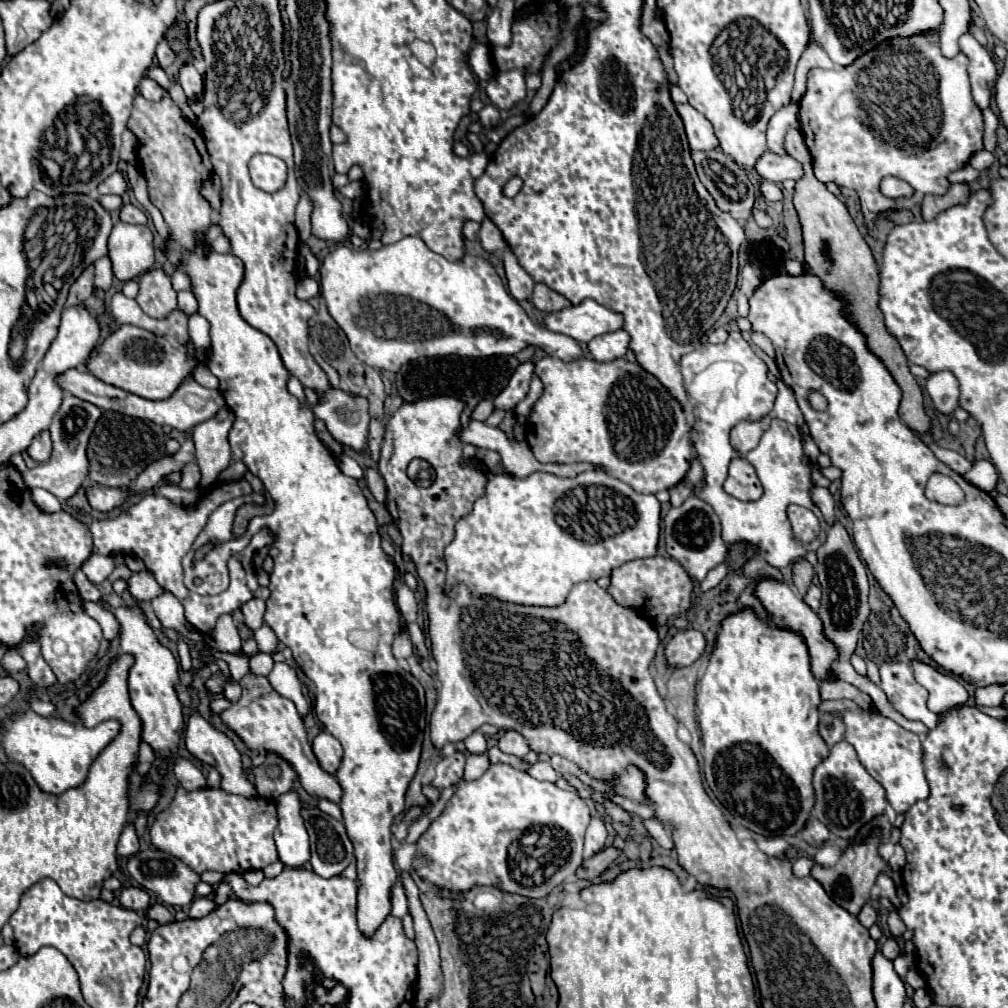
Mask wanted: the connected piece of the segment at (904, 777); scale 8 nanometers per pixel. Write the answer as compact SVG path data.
M838 699L838 701L820 701L818 711L822 713L836 713L840 715L846 731L844 741L848 741L856 753L860 763L866 771L884 787L888 803L896 809L896 813L906 813L918 799L928 797L928 781L924 777L924 751L920 745L920 737L902 729L892 719L880 715L876 709L862 709L854 701Z

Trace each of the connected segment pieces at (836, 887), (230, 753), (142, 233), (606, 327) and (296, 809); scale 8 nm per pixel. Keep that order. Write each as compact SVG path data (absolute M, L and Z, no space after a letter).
M874 831L872 837L868 837L864 843L852 843L844 855L840 857L840 861L834 865L834 867L820 867L820 865L814 865L810 875L824 887L824 891L828 891L830 899L834 903L838 903L840 907L844 907L848 913L852 915L858 915L860 909L864 907L864 903L870 899L870 889L874 887L876 883L876 877L878 873L888 873L894 881L900 881L900 875L894 873L888 863L884 863L884 859L878 855L878 845L880 845L880 839L878 839L878 831Z
M194 711L188 721L186 721L186 727L184 727L184 743L186 743L186 749L196 757L196 759L202 759L204 763L216 767L222 775L222 789L228 791L228 793L236 793L236 795L244 795L244 797L254 797L256 795L256 789L254 785L246 779L244 775L244 767L240 763L240 753L238 749L234 747L232 739L222 733L220 729L214 727L214 723L206 717L202 717L198 711Z
M116 223L108 249L114 275L120 281L136 279L154 265L154 237L146 225Z
M586 299L580 305L572 305L564 311L548 313L544 317L544 325L550 331L576 339L578 343L588 343L598 335L622 329L622 315L592 299Z
M288 791L276 799L280 823L274 831L278 847L278 859L286 867L302 867L310 861L310 841L300 817L300 799L294 791Z

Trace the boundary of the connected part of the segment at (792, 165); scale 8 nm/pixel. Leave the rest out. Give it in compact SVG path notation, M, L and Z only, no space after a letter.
M764 153L756 163L756 171L760 177L774 183L782 183L786 179L796 181L804 175L804 167L800 161L792 159L790 155L774 155L774 153Z

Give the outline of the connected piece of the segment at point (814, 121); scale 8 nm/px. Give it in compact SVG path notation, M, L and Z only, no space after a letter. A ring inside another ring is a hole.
M928 31L928 33L920 33L920 35L914 35L914 37L908 37L908 39L890 39L886 43L882 43L876 51L860 57L852 67L846 67L846 69L838 69L838 71L824 71L824 69L810 69L808 71L808 81L806 81L806 93L802 95L800 99L800 121L802 121L802 135L804 135L804 141L810 149L810 155L814 159L814 175L818 181L834 181L836 185L840 187L850 187L854 189L858 195L860 195L860 201L862 201L862 213L866 217L866 223L872 225L872 219L880 213L880 211L886 211L886 209L908 209L912 205L918 205L922 203L924 195L942 195L948 191L950 183L948 183L948 173L950 171L956 171L960 167L964 167L970 159L972 153L980 151L982 149L982 135L984 135L984 121L982 121L982 113L980 109L976 107L974 99L972 99L972 93L970 93L970 81L968 81L968 73L966 73L966 67L968 67L968 59L958 53L954 59L946 59L942 53L940 53L940 45L938 45L938 31ZM886 175L892 175L892 177L898 177L902 181L906 181L908 185L914 187L914 195L912 197L898 197L898 199L890 199L890 197L884 197L880 193L880 181L882 177Z

